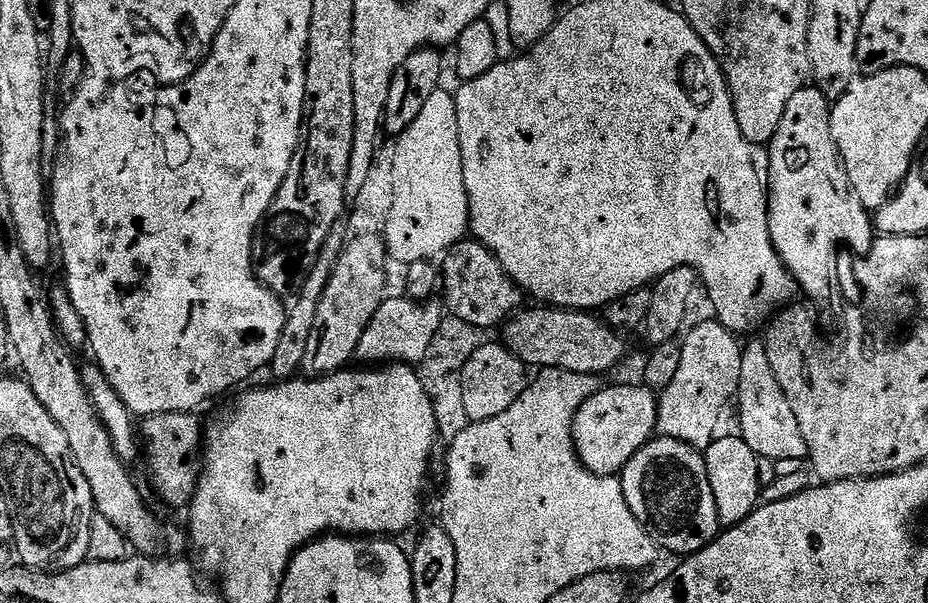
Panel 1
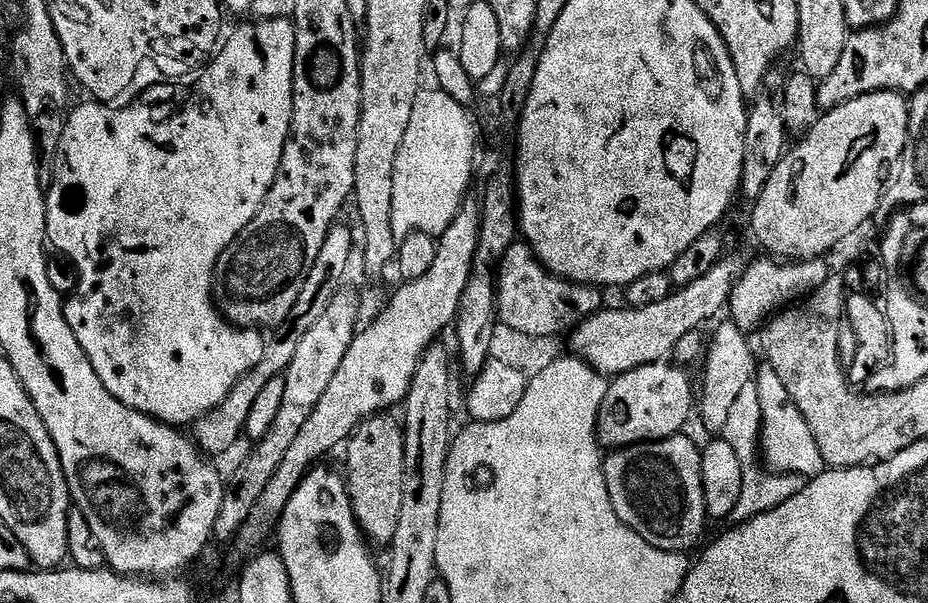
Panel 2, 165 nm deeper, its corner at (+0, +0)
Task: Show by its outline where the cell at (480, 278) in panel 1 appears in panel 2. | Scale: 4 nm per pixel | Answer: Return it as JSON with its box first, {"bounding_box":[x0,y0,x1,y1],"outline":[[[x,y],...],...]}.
{"bounding_box":[496,242,601,341],"outline":[[[517,242],[506,250],[496,273],[496,315],[499,323],[533,341],[547,336],[563,337],[586,318],[601,311],[599,287],[577,284],[549,272],[527,243]]]}

